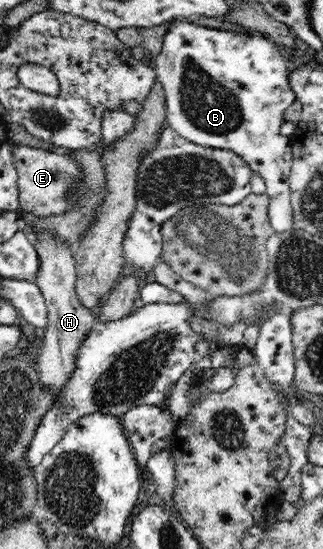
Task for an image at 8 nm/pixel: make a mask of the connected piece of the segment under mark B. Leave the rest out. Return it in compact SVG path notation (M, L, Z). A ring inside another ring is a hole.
M174 18L164 35L161 52L150 59L164 91L166 125L193 144L236 153L252 171L259 173L264 178L265 193L269 197L268 218L277 233L293 230L289 187L293 155L289 138L280 134L280 125L284 122L285 109L297 101L290 84L290 62L280 49L281 46L268 36L254 30L247 34L213 30L198 26L190 19Z

